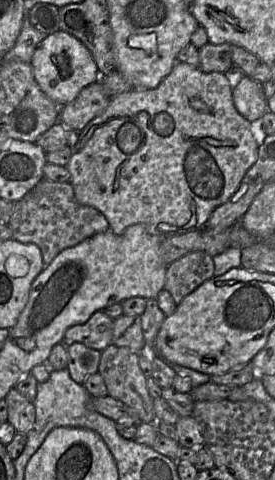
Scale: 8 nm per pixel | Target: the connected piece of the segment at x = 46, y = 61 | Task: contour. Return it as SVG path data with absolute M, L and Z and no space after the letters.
M62 30L49 34L40 43L34 51L30 65L40 89L59 107L72 102L85 87L101 79L96 62L88 48L77 38Z

